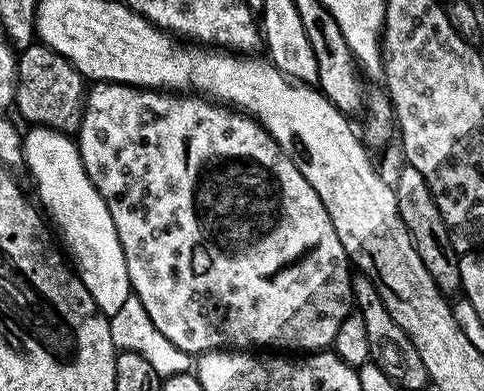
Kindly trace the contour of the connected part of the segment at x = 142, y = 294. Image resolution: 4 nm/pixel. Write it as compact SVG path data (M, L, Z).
M94 82L89 85L84 97L76 143L92 186L96 186L100 198L104 198L108 214L112 214L112 226L116 226L116 234L124 250L124 262L128 266L130 291L140 298L140 306L148 310L148 318L152 318L156 330L160 330L172 346L180 346L180 350L191 354L201 354L215 350L262 350L258 348L265 344L270 350L306 348L302 350L311 353L333 345L340 324L352 311L352 265L344 246L340 246L340 238L336 238L332 218L328 218L328 210L324 210L324 202L320 202L316 190L308 186L308 178L300 174L290 155L253 116L229 106L219 106L197 94L175 94L169 90L134 88L131 84Z

